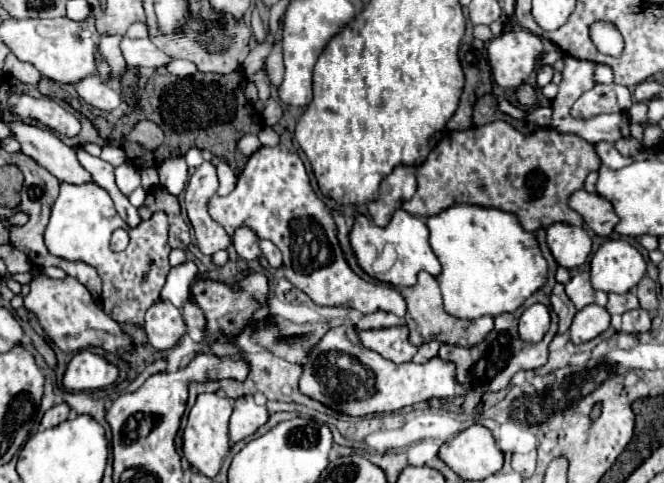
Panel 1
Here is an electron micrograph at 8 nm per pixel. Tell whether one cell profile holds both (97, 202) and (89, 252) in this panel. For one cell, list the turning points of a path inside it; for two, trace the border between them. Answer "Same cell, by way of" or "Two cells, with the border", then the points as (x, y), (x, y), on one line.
Same cell, by way of (83, 227)

